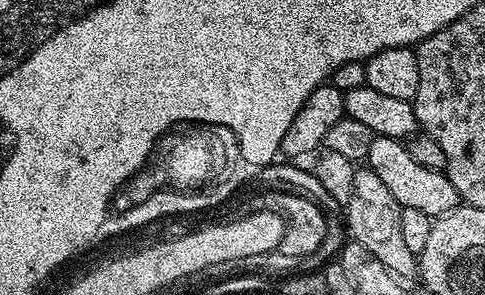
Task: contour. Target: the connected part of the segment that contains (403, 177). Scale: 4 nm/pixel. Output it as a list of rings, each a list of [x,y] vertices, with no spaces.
[[[381,135],[373,138],[370,145],[370,153],[366,160],[367,167],[374,173],[378,173],[378,178],[390,193],[400,202],[401,207],[419,209],[433,217],[448,214],[460,203],[458,193],[454,185],[450,185],[447,174],[444,171],[426,169],[426,165],[418,165],[414,157],[410,157],[407,146],[401,140],[382,137]]]

